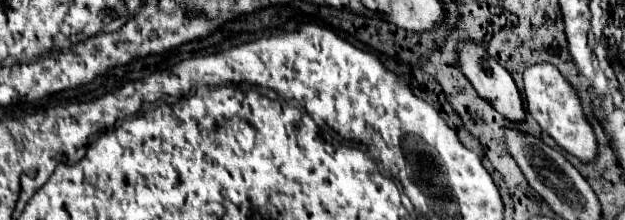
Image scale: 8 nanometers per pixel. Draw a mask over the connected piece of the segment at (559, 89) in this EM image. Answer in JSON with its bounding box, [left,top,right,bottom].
[523,63,599,163]

